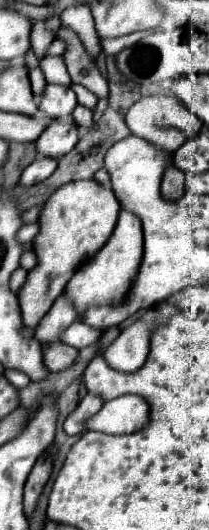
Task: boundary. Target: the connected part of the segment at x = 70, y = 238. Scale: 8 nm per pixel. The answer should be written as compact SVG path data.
M73 180L57 188L39 214L39 232L33 240L33 250L37 256L37 266L29 270L25 284L19 290L19 304L23 314L23 324L35 328L39 320L49 312L53 302L63 294L65 284L71 274L103 244L115 230L121 206L113 190L103 188L95 180Z

